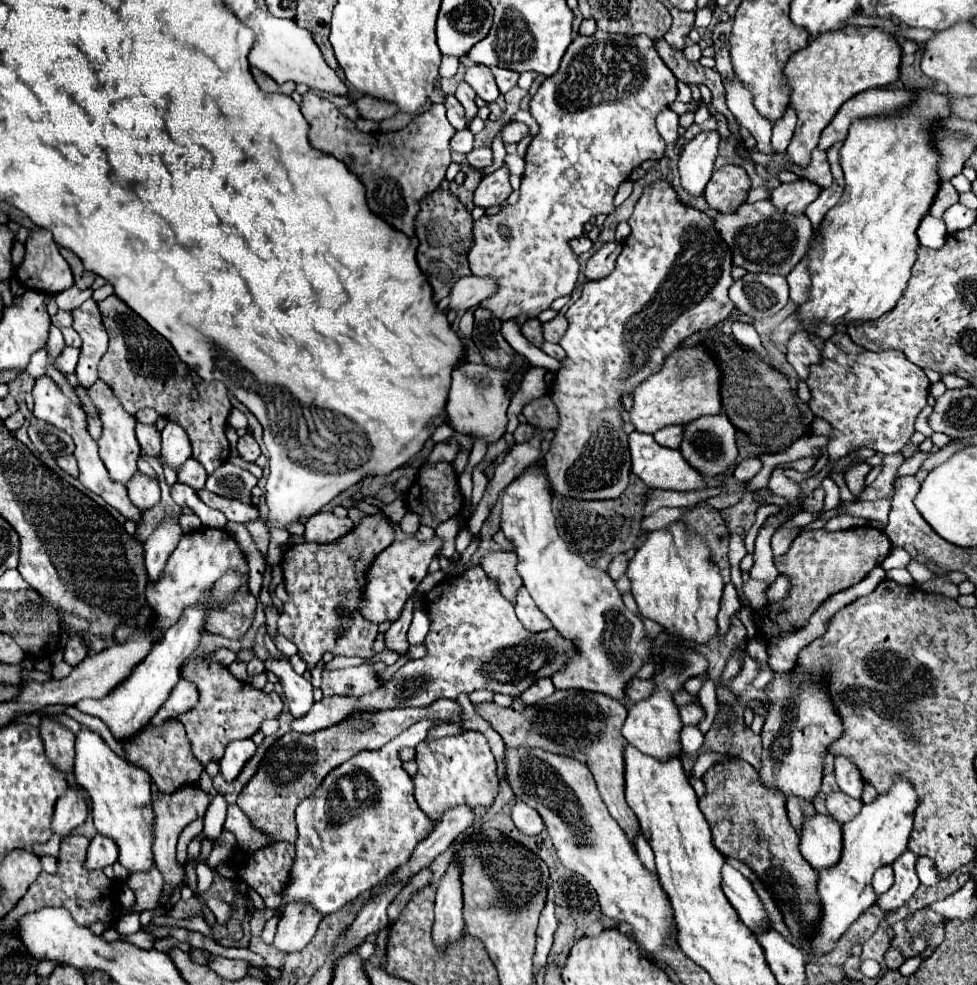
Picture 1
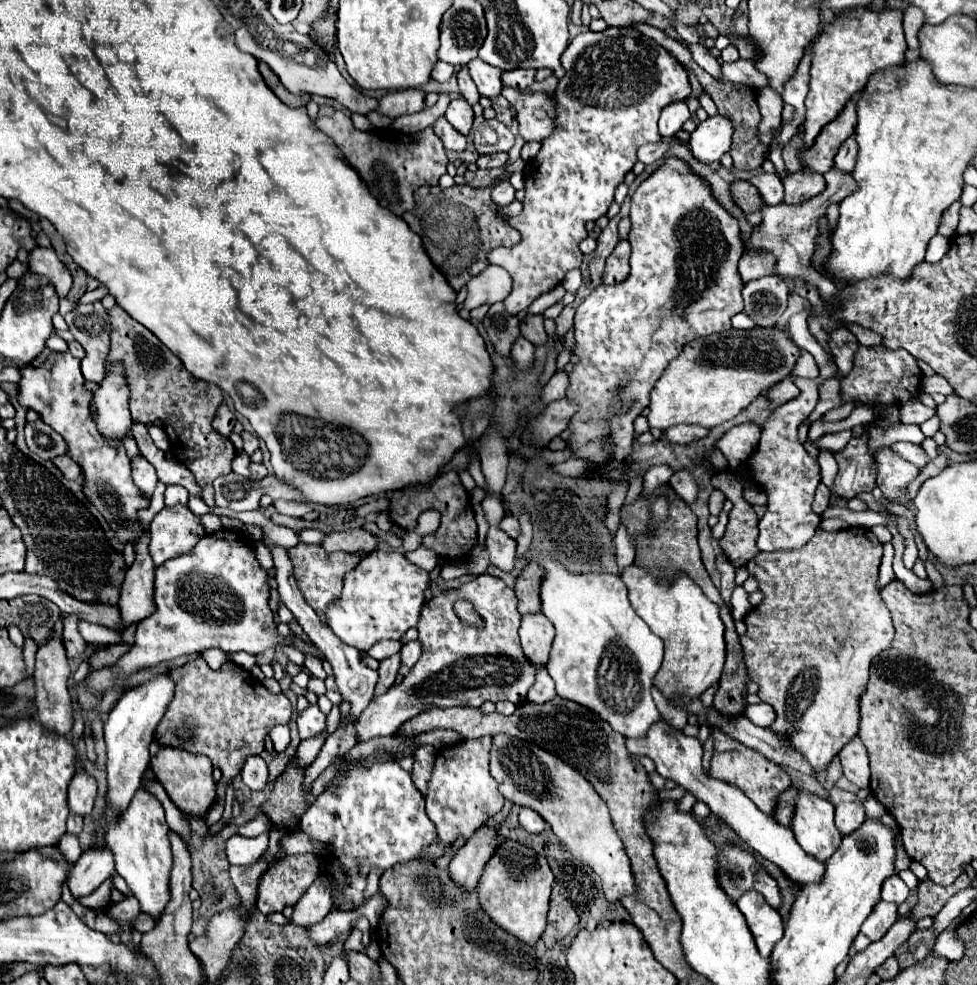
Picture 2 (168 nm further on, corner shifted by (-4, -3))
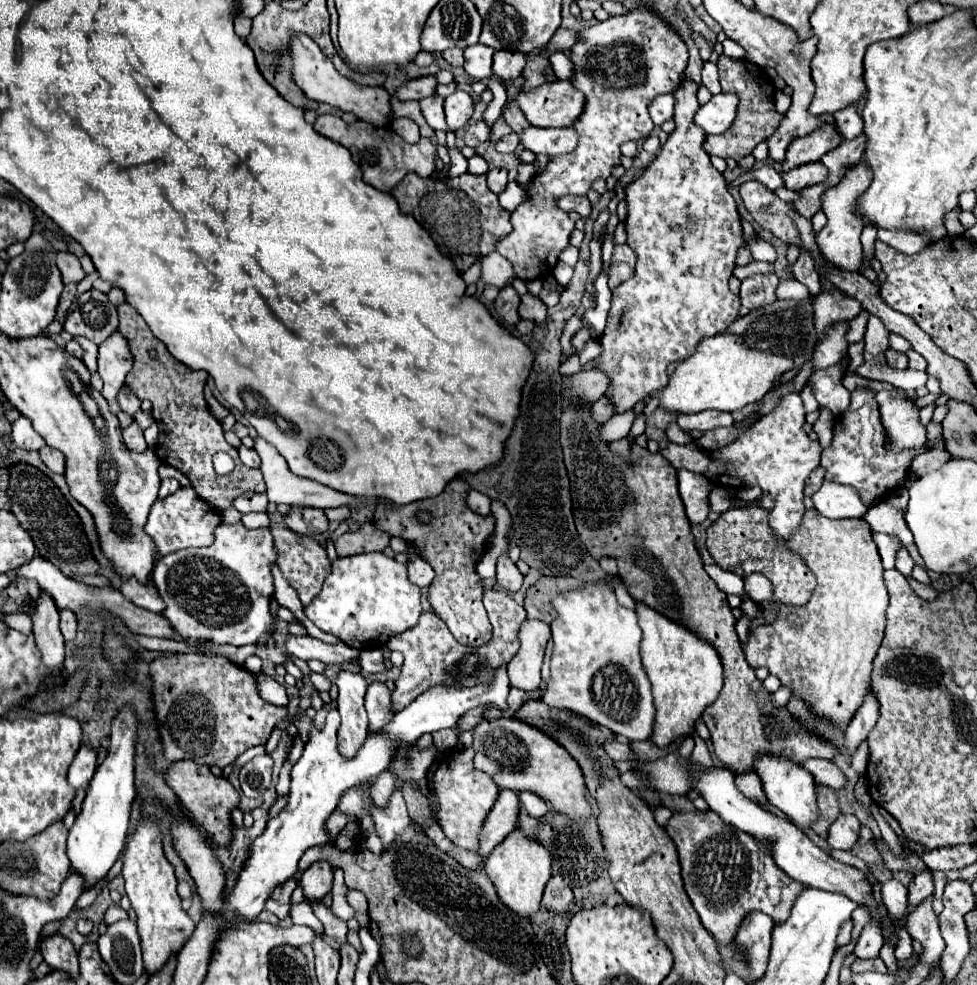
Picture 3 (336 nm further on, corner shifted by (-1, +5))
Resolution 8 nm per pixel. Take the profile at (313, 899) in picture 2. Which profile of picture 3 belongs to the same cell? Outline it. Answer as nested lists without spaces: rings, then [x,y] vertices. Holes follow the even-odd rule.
[[[327,861],[311,865],[301,877],[303,895],[309,903],[319,901],[325,893],[329,893],[331,885],[333,885],[333,867]]]

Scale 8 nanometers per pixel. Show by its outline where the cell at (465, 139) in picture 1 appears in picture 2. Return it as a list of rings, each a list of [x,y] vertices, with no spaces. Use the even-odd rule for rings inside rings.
[[[438,117],[436,123],[432,125],[432,129],[442,139],[446,149],[452,149],[452,151],[464,151],[466,149],[466,137],[462,133],[456,133],[456,129],[444,117]]]

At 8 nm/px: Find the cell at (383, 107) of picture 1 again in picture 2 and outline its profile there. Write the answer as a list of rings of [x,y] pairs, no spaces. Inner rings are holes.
[[[404,89],[404,91],[390,91],[380,99],[378,113],[386,117],[400,117],[400,115],[410,115],[418,113],[424,109],[424,93],[420,89]]]

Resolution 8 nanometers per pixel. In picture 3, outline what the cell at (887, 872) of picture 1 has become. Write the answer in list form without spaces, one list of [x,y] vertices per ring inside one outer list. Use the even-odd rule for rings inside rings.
[[[891,877],[889,881],[881,885],[881,895],[883,895],[883,903],[887,905],[887,911],[891,917],[899,917],[905,913],[907,887],[903,887],[895,877]]]

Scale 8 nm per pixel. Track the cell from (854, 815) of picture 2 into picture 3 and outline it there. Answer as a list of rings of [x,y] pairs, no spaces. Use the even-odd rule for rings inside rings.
[[[841,813],[829,827],[829,845],[835,849],[845,849],[849,851],[851,845],[855,845],[857,841],[857,833],[859,833],[861,823],[857,821],[855,815],[845,815]]]

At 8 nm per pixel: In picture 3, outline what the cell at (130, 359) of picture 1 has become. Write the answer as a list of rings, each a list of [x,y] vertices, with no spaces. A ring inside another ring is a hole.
[[[129,303],[119,305],[117,311],[119,311],[117,331],[127,339],[129,349],[135,357],[133,369],[127,373],[127,385],[141,401],[149,399],[153,403],[153,417],[159,423],[159,443],[157,443],[159,459],[185,473],[197,495],[217,509],[231,507],[233,497],[237,497],[239,493],[245,491],[263,493],[265,483],[261,471],[249,469],[241,463],[237,449],[225,441],[221,423],[207,409],[203,387],[209,375],[205,371],[193,371],[187,365],[173,359],[167,347],[153,337],[143,317]],[[149,351],[155,351],[157,357],[151,357]],[[219,451],[229,453],[235,461],[235,469],[227,475],[217,475],[213,469],[213,455]]]

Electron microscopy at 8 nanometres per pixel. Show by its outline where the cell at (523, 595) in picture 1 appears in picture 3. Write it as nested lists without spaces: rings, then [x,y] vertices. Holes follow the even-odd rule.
[[[539,619],[523,621],[519,629],[521,649],[517,651],[517,655],[511,659],[511,665],[507,667],[511,687],[519,687],[525,691],[539,689],[541,665],[543,665],[543,655],[549,637],[551,637],[551,629],[547,623]]]

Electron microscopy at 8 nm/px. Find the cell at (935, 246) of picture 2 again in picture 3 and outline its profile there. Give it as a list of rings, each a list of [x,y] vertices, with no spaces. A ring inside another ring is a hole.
[[[879,229],[877,239],[880,239],[899,252],[907,255],[917,255],[919,251],[923,251],[923,247],[927,247],[927,243],[923,241],[923,237],[914,233],[905,233],[902,231]]]

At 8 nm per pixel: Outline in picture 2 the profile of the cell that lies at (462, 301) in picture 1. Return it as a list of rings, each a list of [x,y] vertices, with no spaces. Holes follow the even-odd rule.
[[[488,265],[480,275],[468,281],[468,297],[464,301],[464,307],[474,309],[484,303],[492,305],[504,301],[506,295],[510,293],[510,287],[512,287],[510,273],[498,265]]]

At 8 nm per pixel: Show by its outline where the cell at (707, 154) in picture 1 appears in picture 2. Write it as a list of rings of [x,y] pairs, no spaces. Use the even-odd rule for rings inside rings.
[[[714,115],[702,121],[690,135],[690,147],[698,161],[718,161],[732,143],[732,123],[728,117]]]

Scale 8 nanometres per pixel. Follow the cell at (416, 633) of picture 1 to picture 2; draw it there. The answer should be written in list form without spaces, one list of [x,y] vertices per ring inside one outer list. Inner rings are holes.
[[[410,641],[410,643],[406,643],[406,645],[402,647],[402,651],[400,651],[402,665],[412,667],[412,665],[418,661],[420,653],[422,653],[422,649],[420,649],[420,643],[418,643],[418,641]]]

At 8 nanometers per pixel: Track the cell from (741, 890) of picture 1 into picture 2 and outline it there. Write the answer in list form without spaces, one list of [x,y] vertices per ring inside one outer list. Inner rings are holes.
[[[748,891],[738,899],[738,909],[746,917],[746,923],[754,935],[758,951],[762,957],[770,957],[772,947],[782,939],[784,925],[780,913],[772,909],[764,897],[756,891]]]

